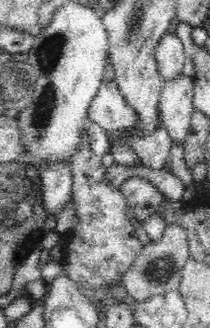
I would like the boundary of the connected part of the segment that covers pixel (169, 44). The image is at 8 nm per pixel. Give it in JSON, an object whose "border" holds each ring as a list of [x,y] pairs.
{"border":[[[166,32],[156,46],[155,58],[162,81],[177,78],[182,74],[182,67],[184,67],[184,61],[186,61],[181,39],[174,32]]]}

